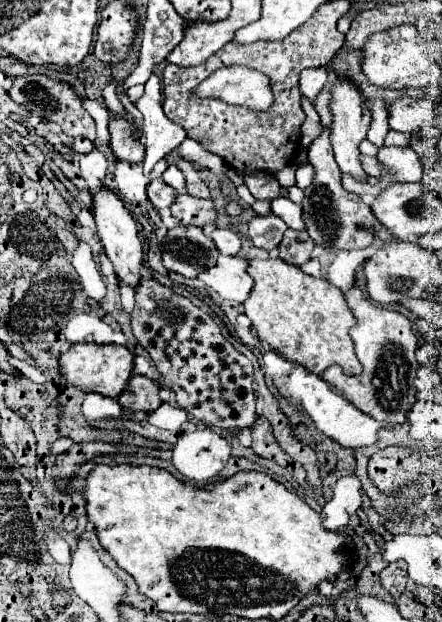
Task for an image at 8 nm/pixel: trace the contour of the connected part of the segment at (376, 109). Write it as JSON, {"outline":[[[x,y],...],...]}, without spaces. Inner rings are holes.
{"outline":[[[376,98],[372,102],[372,124],[370,124],[370,130],[368,130],[368,136],[366,138],[372,144],[376,144],[378,148],[382,148],[384,136],[386,136],[388,130],[390,130],[390,126],[388,126],[388,108],[386,108],[384,100]]]}

